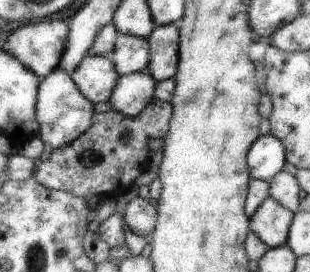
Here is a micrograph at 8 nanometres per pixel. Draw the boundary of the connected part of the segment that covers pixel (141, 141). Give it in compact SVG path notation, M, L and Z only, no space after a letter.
M154 98L142 113L135 117L128 117L112 109L108 112L94 114L93 125L88 132L66 146L50 150L50 158L44 160L34 171L35 179L50 190L68 191L83 199L95 196L110 196L116 198L130 186L132 180L140 178L145 170L152 166L152 146L164 138L170 128L173 116L173 106L169 102L162 102Z

